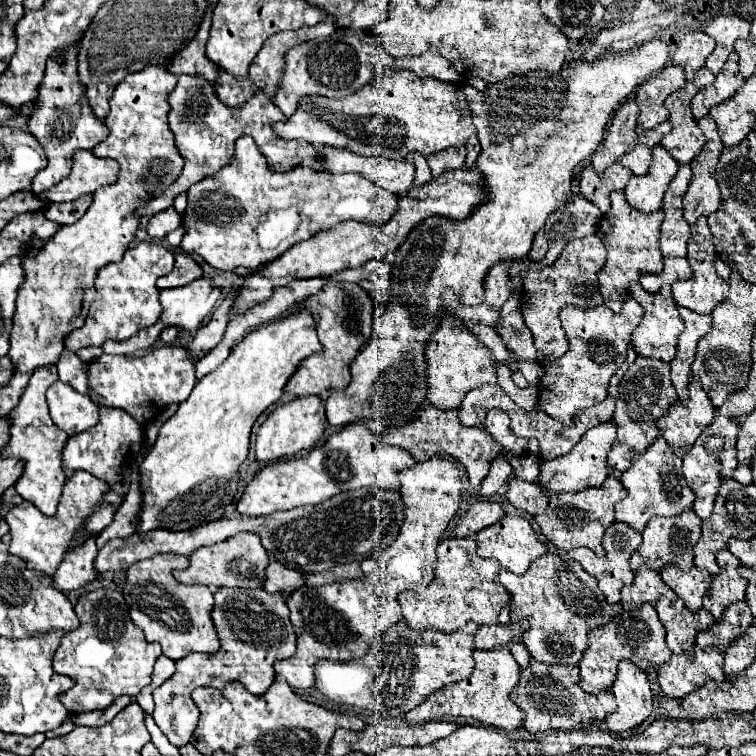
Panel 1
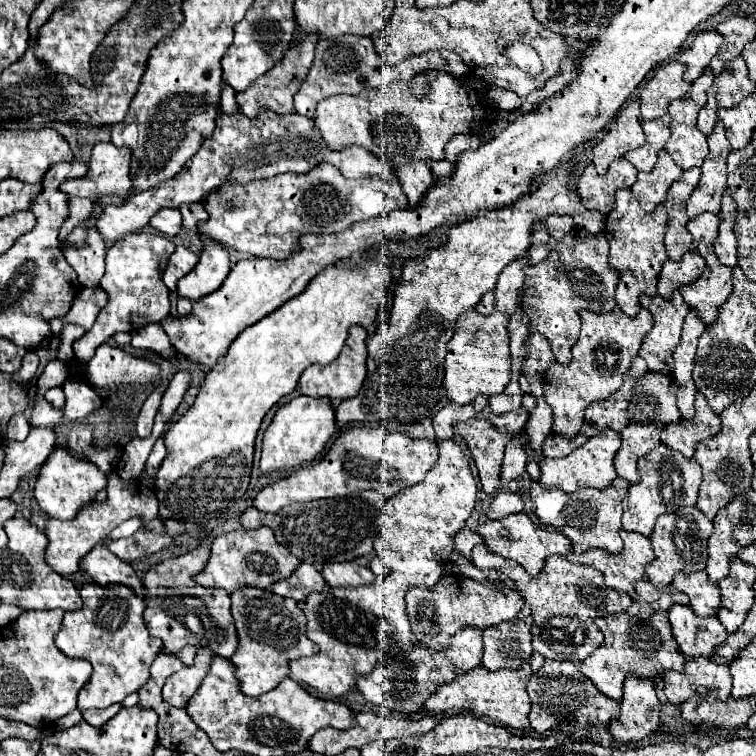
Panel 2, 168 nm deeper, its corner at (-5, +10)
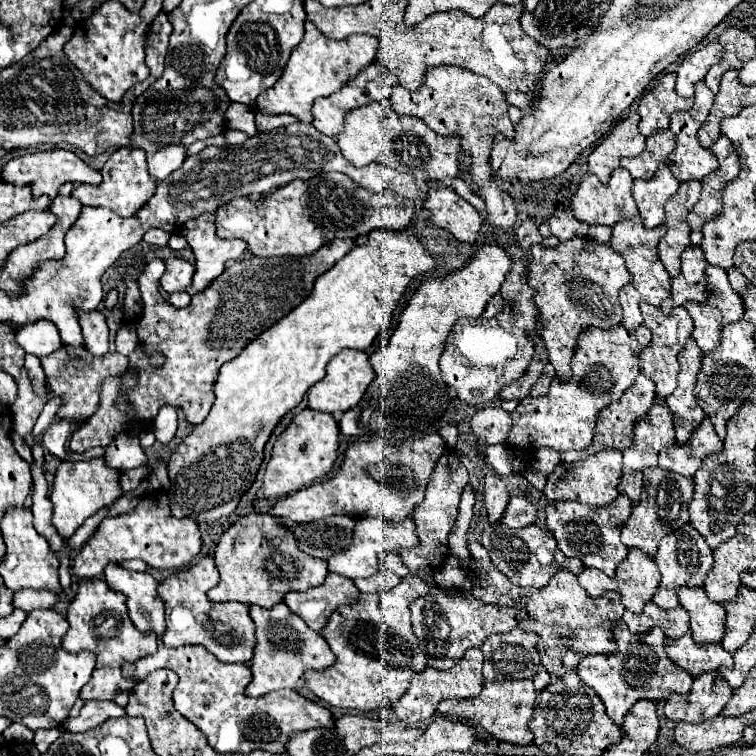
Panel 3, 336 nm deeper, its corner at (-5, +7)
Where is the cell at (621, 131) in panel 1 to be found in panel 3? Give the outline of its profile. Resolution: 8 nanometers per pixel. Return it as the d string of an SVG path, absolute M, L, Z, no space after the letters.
M630 112L588 156L588 172L598 176L602 184L608 184L610 174L620 164L620 158L638 156L644 150L644 142L646 138L638 132L638 114Z

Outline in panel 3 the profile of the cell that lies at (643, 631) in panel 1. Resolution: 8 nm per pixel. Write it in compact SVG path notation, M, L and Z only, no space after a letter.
M618 624L614 630L618 652L614 656L588 656L578 664L578 676L590 686L604 702L608 716L614 724L622 724L628 710L636 700L666 700L670 694L686 696L692 688L692 678L682 668L676 668L664 652L664 632L654 628L650 634L634 634L626 624Z

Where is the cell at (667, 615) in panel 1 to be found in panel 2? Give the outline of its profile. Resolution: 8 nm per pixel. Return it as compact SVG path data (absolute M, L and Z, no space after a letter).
M672 605L668 609L672 635L686 657L710 657L714 647L724 643L728 633L718 617L698 617L690 605Z

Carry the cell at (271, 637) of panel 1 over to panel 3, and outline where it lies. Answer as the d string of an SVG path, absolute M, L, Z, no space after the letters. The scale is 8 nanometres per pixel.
M276 604L276 608L250 608L250 616L256 624L256 652L252 658L252 682L246 688L248 696L264 696L268 692L290 688L300 690L304 686L306 670L326 670L334 664L336 656L332 654L328 642L312 632L300 616L288 610L286 604Z

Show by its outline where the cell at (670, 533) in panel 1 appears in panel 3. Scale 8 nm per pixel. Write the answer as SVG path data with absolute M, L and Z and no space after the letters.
M686 524L684 528L680 528L680 532L672 532L668 536L664 536L664 540L660 540L660 548L656 554L656 566L662 574L662 582L660 582L660 590L654 596L656 606L660 606L662 610L672 610L678 606L678 588L686 586L686 588L698 588L704 586L704 580L712 568L712 550L708 548L708 544L704 544L704 538L690 526Z

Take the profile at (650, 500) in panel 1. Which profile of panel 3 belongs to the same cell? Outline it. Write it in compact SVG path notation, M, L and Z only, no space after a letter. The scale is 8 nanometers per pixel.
M664 468L644 470L644 496L640 504L634 504L634 512L628 518L628 524L622 528L622 542L626 548L638 548L646 556L654 558L660 540L684 524L688 524L688 504L692 500L692 480Z

